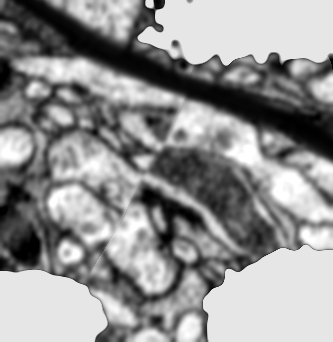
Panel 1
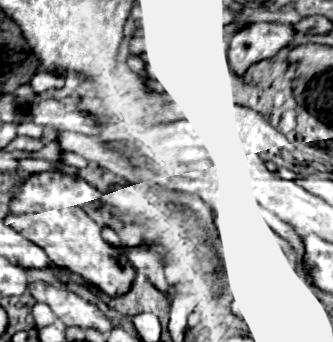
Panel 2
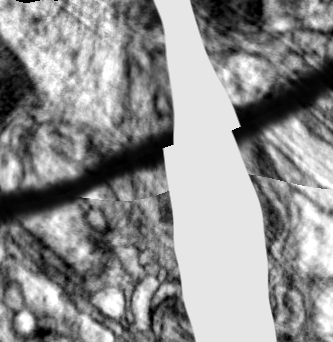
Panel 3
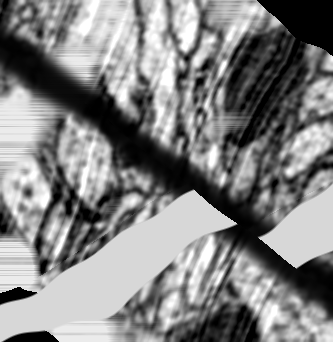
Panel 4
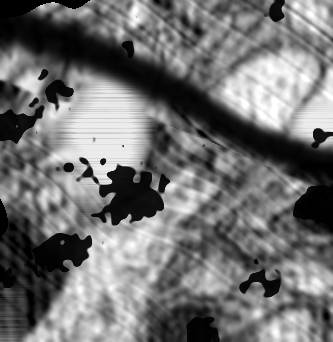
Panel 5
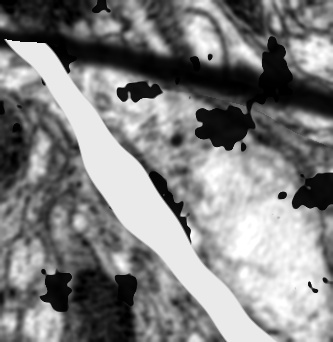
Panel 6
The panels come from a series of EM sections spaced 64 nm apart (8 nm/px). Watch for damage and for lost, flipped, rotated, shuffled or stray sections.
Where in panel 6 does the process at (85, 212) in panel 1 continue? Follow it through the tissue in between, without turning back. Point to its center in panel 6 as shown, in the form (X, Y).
(200, 31)

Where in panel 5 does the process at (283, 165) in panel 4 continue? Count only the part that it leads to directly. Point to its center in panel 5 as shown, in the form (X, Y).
(310, 275)

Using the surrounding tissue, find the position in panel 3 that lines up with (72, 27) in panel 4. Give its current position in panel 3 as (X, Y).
(300, 273)

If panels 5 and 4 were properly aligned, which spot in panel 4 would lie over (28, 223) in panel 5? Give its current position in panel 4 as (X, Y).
(183, 341)

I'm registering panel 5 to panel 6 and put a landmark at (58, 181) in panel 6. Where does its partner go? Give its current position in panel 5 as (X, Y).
(217, 252)

